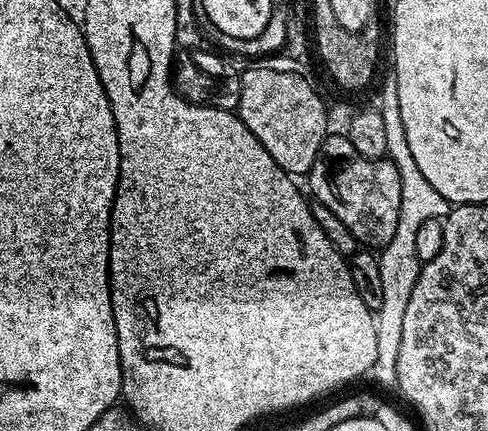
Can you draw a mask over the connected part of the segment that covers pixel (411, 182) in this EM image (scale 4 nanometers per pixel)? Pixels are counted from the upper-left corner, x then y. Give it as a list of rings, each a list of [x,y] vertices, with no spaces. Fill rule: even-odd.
[[[388,75],[381,83],[378,108],[382,123],[386,127],[387,160],[392,161],[394,167],[398,167],[398,175],[402,179],[402,203],[398,207],[398,227],[394,231],[394,239],[383,245],[378,253],[382,274],[382,307],[374,311],[378,348],[370,377],[380,385],[392,387],[396,384],[398,351],[402,351],[402,322],[406,320],[406,307],[410,304],[410,294],[414,291],[414,283],[418,283],[422,268],[414,242],[418,240],[422,223],[439,221],[448,216],[450,202],[438,195],[438,191],[434,191],[430,183],[426,183],[426,175],[422,175],[422,171],[418,171],[418,163],[414,163],[410,143],[406,143],[406,127],[402,127],[402,107],[398,107],[398,83],[395,76]]]

